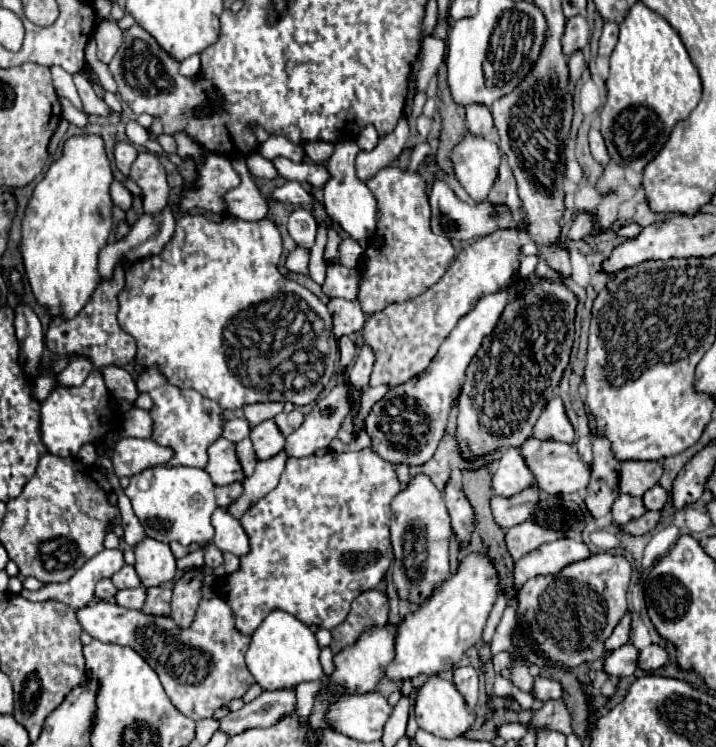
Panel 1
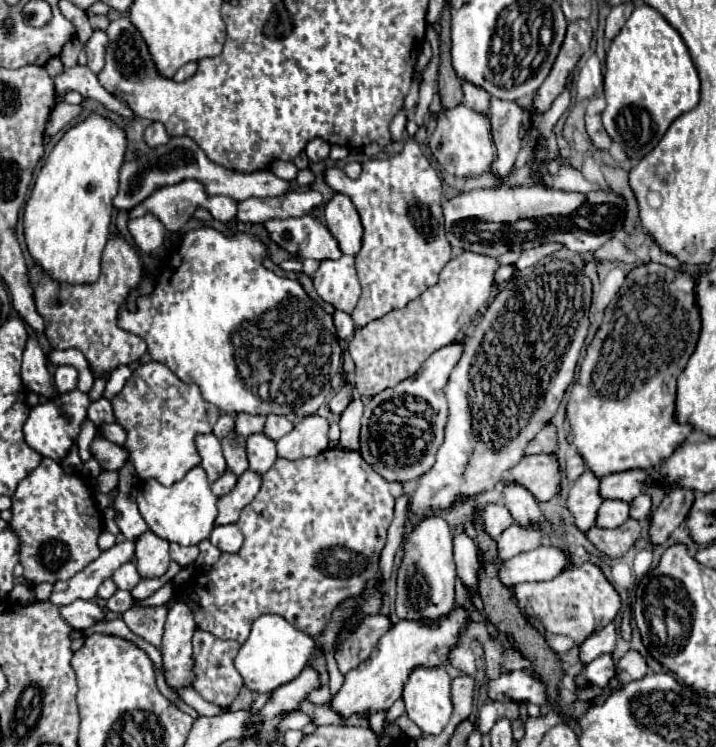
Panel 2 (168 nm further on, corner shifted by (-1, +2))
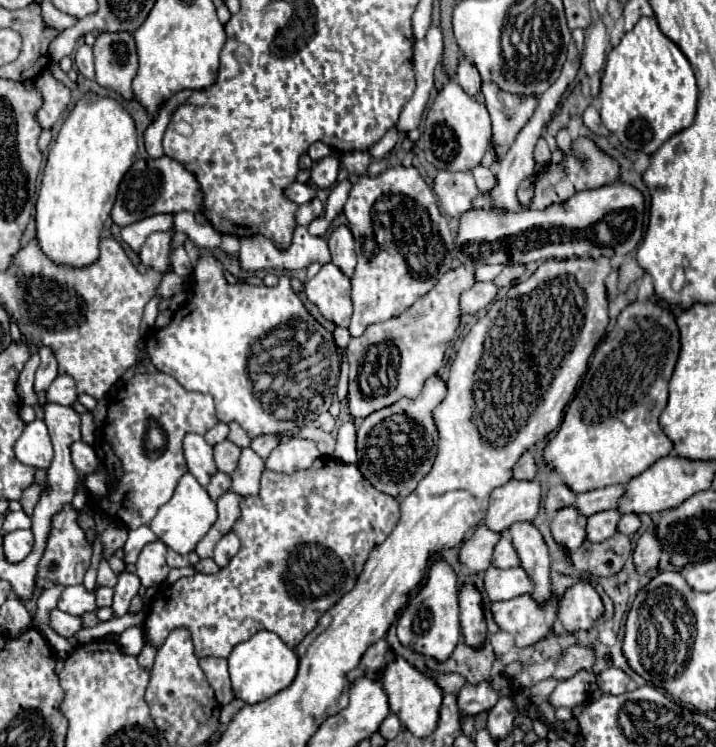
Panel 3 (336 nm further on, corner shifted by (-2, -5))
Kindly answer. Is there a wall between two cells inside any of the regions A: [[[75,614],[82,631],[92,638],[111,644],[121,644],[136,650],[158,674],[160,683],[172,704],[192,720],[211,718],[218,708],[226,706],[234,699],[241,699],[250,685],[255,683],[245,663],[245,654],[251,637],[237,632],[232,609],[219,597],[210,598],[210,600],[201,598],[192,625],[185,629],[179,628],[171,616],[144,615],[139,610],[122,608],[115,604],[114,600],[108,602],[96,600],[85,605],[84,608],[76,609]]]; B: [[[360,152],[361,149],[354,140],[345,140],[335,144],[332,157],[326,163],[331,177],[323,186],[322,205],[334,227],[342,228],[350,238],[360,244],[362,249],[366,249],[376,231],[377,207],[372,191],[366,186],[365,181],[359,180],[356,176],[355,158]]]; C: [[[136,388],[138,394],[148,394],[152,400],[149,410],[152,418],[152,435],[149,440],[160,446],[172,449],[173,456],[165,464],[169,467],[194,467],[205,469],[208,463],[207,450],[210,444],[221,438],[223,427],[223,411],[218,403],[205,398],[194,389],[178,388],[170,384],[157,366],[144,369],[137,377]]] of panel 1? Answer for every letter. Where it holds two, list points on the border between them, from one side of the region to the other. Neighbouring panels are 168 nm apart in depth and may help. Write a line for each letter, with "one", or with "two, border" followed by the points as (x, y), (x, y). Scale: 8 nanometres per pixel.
A: one
B: one
C: one

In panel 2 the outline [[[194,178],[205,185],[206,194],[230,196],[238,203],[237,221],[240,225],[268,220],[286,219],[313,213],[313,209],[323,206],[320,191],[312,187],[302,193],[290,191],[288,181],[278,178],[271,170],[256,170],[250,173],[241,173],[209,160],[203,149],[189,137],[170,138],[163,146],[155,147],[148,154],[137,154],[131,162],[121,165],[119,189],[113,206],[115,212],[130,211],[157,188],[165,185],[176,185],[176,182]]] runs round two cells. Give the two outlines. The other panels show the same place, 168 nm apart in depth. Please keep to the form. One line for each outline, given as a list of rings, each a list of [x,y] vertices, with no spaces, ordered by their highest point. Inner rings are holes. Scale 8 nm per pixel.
[[[189,137],[170,138],[163,146],[155,147],[148,154],[137,154],[131,162],[121,165],[119,189],[113,206],[115,212],[130,211],[157,188],[165,185],[176,185],[176,182],[194,178],[205,185],[206,194],[230,196],[237,203],[247,198],[280,197],[288,193],[288,181],[278,178],[271,170],[256,170],[250,173],[241,173],[209,160],[203,149]]]
[[[312,187],[302,193],[288,191],[280,197],[247,198],[238,203],[237,221],[240,225],[258,222],[265,223],[268,220],[286,219],[313,213],[313,209],[323,206],[320,191]]]

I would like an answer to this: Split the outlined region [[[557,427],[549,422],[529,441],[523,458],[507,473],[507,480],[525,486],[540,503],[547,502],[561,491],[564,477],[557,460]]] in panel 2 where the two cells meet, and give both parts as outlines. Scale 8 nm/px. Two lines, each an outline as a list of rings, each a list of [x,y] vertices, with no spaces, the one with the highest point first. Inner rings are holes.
[[[549,422],[537,435],[535,435],[533,440],[529,441],[524,455],[538,453],[556,454],[558,450],[557,429],[555,424]]]
[[[556,454],[524,455],[507,473],[507,480],[525,486],[540,503],[547,502],[561,491],[564,477]]]

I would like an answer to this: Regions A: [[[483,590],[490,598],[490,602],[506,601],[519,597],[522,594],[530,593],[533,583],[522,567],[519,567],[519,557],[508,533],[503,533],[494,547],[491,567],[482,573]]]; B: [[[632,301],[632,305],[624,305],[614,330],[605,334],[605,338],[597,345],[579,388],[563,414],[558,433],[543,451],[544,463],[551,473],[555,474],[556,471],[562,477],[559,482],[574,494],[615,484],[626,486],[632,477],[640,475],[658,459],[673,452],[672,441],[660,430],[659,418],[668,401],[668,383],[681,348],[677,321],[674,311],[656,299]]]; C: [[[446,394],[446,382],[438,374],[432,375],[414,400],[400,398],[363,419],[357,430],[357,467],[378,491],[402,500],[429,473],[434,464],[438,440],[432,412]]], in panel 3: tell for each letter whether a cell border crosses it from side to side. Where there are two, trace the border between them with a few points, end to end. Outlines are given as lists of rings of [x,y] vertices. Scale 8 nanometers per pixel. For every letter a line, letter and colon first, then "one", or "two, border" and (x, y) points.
A: two, border (491, 567), (505, 568), (518, 567)
B: one
C: one

